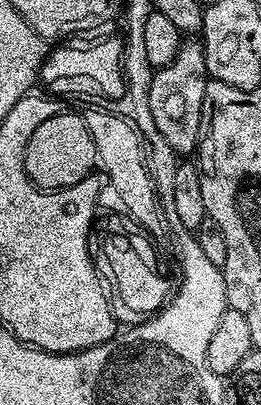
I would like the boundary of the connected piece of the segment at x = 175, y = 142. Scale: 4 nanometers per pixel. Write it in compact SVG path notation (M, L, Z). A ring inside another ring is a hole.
M193 37L182 42L171 65L156 68L149 80L149 108L155 129L163 133L163 141L167 141L179 157L189 157L196 152L197 140L201 137L201 110L206 82L205 48Z

